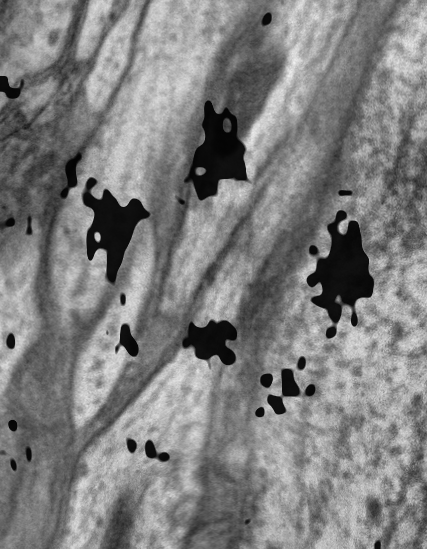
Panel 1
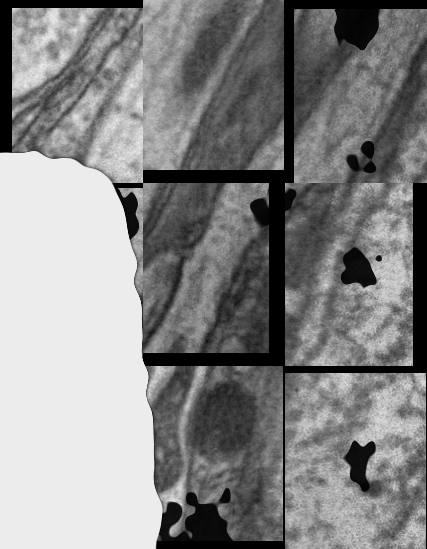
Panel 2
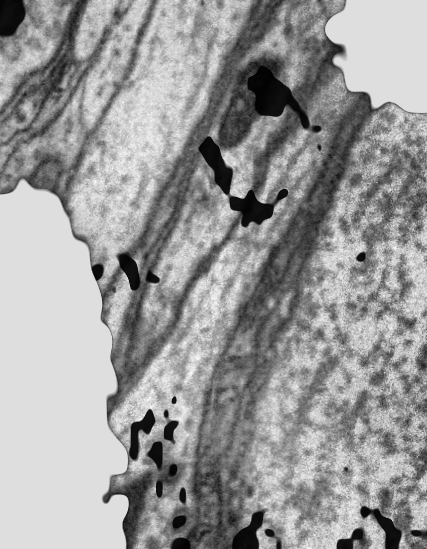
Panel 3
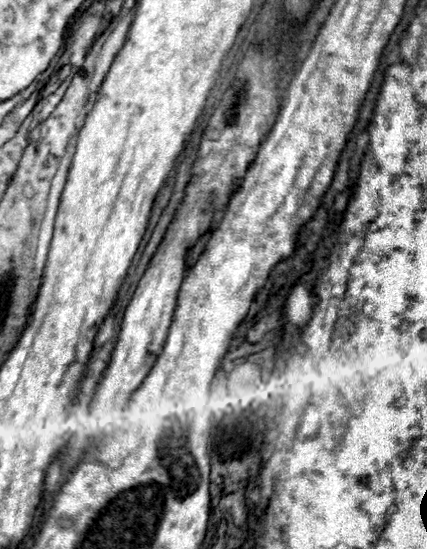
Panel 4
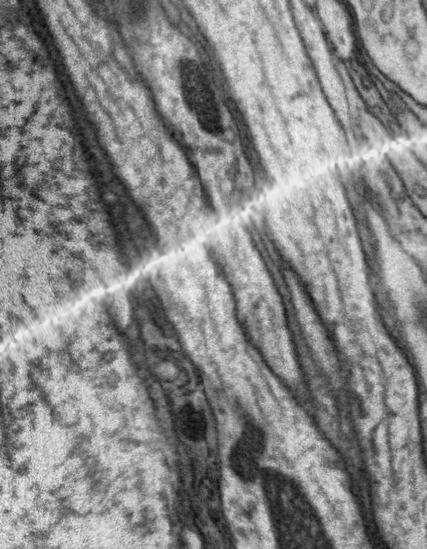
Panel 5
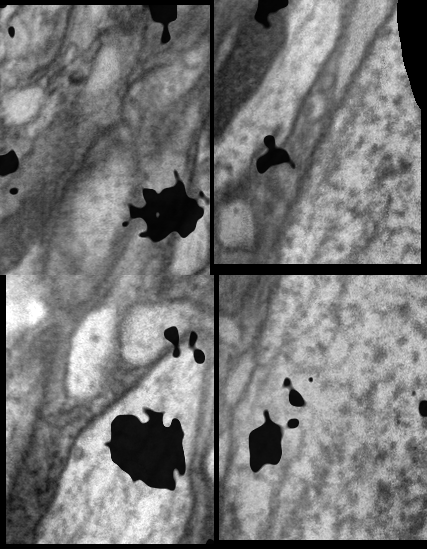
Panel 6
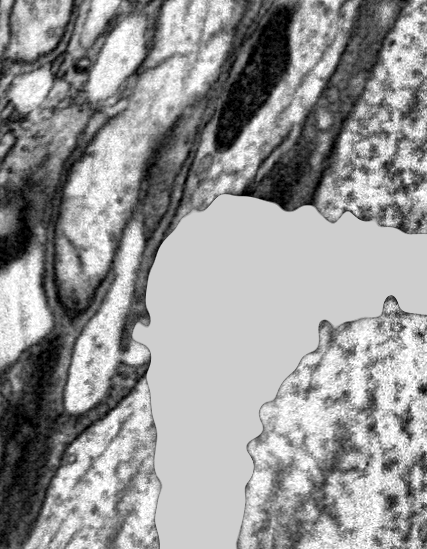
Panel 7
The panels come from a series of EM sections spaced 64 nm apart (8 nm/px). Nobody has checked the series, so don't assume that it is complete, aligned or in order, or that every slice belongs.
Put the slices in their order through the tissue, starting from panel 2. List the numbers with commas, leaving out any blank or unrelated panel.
2, 4, 5, 3, 1, 7, 6

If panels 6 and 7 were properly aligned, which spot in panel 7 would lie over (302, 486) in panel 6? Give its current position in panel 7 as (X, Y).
(296, 500)

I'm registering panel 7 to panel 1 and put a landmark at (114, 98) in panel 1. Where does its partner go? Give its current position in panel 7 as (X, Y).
(119, 97)

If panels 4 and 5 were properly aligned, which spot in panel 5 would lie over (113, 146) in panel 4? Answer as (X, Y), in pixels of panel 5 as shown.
(313, 143)

